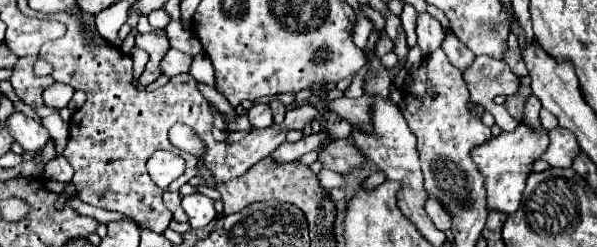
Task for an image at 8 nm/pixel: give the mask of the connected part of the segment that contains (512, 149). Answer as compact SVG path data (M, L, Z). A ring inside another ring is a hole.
M517 125L511 133L501 133L499 137L491 137L487 143L483 143L479 149L471 151L473 163L477 163L479 173L485 179L487 185L487 209L489 211L503 211L511 215L519 203L525 189L525 179L531 173L531 163L543 155L547 149L547 131L535 133L525 125Z

